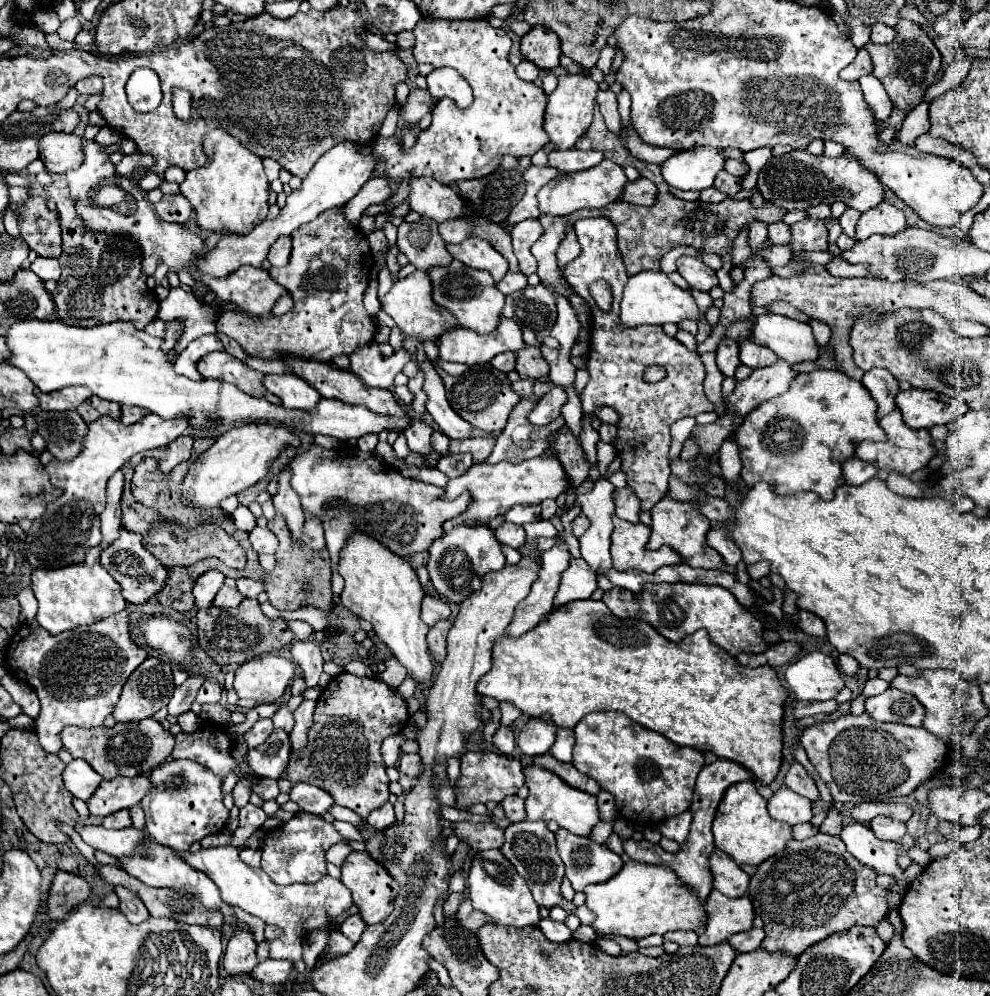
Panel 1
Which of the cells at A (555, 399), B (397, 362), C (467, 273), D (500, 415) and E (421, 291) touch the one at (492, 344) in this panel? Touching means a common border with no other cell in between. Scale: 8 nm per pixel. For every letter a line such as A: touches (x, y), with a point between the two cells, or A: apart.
A: apart
B: apart
C: touches (479, 333)
D: touches (479, 364)
E: touches (445, 331)

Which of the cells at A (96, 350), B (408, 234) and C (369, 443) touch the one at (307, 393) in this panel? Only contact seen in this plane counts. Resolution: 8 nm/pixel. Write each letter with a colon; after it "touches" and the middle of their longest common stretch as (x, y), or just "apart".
A: touches (300, 408)
B: apart
C: apart

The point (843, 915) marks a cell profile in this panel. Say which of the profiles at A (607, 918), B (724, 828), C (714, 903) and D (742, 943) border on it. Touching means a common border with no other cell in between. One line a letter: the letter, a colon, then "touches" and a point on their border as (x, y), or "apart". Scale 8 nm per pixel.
A: apart
B: touches (776, 853)
C: touches (752, 904)
D: touches (764, 936)

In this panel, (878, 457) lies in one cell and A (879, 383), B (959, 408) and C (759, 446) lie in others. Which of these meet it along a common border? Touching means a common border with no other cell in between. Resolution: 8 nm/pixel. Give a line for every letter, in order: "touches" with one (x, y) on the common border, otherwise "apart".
A: touches (886, 414)
B: touches (906, 423)
C: touches (872, 440)

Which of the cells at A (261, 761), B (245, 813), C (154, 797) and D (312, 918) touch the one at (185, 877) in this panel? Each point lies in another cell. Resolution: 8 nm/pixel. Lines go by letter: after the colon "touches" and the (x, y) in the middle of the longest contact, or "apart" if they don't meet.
A: apart
B: apart
C: touches (162, 844)
D: touches (202, 873)

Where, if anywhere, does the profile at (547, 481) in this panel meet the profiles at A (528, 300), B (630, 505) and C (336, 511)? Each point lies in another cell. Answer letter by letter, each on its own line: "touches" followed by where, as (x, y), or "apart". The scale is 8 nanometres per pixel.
A: apart
B: apart
C: touches (456, 497)

